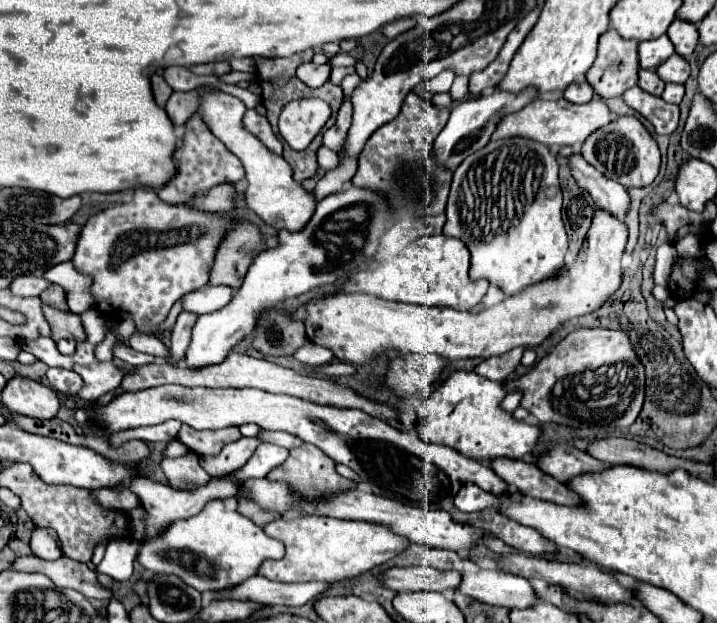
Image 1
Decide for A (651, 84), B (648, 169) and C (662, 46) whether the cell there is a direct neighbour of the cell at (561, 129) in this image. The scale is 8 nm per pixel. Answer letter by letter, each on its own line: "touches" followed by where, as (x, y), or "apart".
A: apart
B: touches (594, 131)
C: apart

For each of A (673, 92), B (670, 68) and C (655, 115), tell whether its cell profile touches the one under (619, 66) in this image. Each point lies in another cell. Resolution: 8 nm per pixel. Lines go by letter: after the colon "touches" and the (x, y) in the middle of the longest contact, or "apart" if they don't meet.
A: apart
B: apart
C: touches (629, 89)

